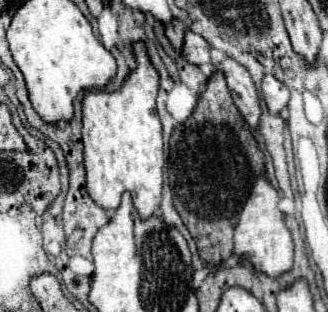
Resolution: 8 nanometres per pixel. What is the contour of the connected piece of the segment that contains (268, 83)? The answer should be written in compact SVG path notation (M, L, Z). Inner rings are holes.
M266 74L264 76L260 90L262 90L262 98L264 98L270 114L280 114L280 110L286 108L288 98L290 98L290 92L272 74Z

